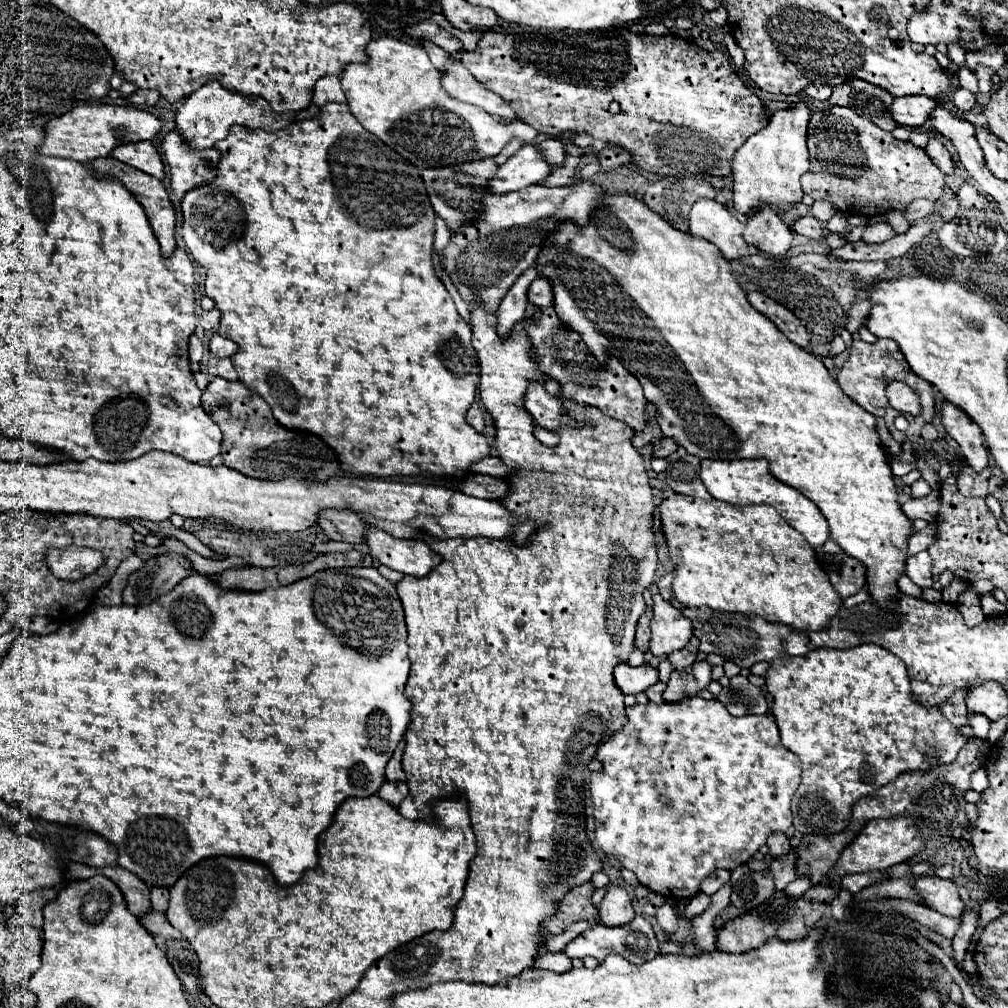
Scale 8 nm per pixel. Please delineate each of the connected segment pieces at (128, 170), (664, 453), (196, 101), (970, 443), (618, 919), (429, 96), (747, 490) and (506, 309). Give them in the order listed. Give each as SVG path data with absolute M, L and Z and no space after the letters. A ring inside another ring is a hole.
M105 156L105 158L99 158L99 160L93 160L93 170L99 172L101 176L113 176L113 178L119 178L125 188L139 200L139 204L143 206L149 222L151 222L151 228L159 240L159 246L161 246L161 254L163 256L171 256L177 248L175 244L175 208L173 208L173 202L169 200L169 192L165 190L163 182L157 180L157 178L151 178L149 174L143 174L141 170L135 170L133 166L127 166L111 156Z
M661 438L661 442L657 444L657 452L655 452L655 448L653 448L653 454L655 454L655 458L667 458L667 456L673 454L677 448L679 448L679 444L677 444L673 438Z
M207 82L181 104L175 122L179 126L183 140L189 142L193 148L211 148L215 142L227 138L227 132L233 124L277 132L291 126L297 120L297 114L299 112L277 114L265 98L247 98L243 94L231 94L231 90L225 90L219 82Z
M947 400L941 406L941 422L945 432L959 444L967 464L975 472L981 472L989 464L989 456L987 456L985 438L979 426L971 422L971 418L967 418L967 414L959 410L959 406L951 406L951 402Z
M609 884L607 894L605 894L603 902L599 904L599 914L601 914L603 926L615 928L615 926L623 926L623 924L631 922L631 918L635 918L635 912L633 912L629 892L621 886Z
M379 38L369 42L367 56L369 60L365 64L347 64L341 74L351 114L365 130L373 132L419 168L451 166L497 156L513 138L521 144L531 144L537 138L537 130L527 122L513 120L511 124L501 124L485 110L447 96L441 86L441 72L431 64L419 44ZM435 108L443 112L421 112Z
M701 460L701 480L707 488L707 492L723 502L729 504L769 504L773 506L795 530L799 530L805 540L813 546L819 548L825 544L829 538L829 526L821 510L807 500L799 490L779 482L773 478L769 472L769 462L767 460Z
M531 266L529 270L525 270L517 280L515 284L511 286L511 290L505 294L505 298L501 300L499 304L499 322L497 322L497 332L499 336L507 336L513 328L515 322L519 322L527 308L529 308L529 302L527 302L527 290L531 286L531 282L535 278L539 278L539 270L535 266Z

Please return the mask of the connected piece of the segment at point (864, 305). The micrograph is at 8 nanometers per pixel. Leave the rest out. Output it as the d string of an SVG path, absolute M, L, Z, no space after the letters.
M861 300L861 302L855 302L855 306L849 310L849 322L847 322L847 330L849 332L857 332L865 320L867 320L867 314L871 312L871 300Z

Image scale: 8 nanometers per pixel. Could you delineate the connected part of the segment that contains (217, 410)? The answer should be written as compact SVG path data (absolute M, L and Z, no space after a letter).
M217 376L203 390L201 402L205 412L223 432L221 456L225 466L259 480L283 480L293 476L301 482L327 482L341 472L341 462L337 462L335 452L327 448L319 436L303 430L289 430L277 422L271 422L275 418L267 402L243 382L227 382L225 378Z

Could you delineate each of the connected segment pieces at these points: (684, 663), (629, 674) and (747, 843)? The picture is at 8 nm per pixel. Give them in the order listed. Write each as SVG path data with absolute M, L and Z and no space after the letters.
M693 636L685 648L671 652L671 654L667 656L667 660L673 664L673 668L677 668L677 670L685 670L687 666L691 666L691 664L695 662L697 652L699 652L697 646L699 646L699 640Z
M623 662L615 668L615 684L623 690L623 694L643 692L657 680L657 670L647 662L643 666L629 666L627 662Z
M693 696L689 700L681 700L675 704L635 704L627 708L627 718L629 722L613 734L607 742L603 742L597 748L597 758L601 762L601 770L591 772L591 800L593 800L593 818L595 818L595 840L599 848L605 854L613 854L623 868L631 870L639 884L647 886L651 892L657 892L661 896L673 898L673 900L689 900L699 892L701 882L715 870L725 868L725 870L735 870L737 866L745 864L767 840L767 836L775 830L787 832L791 828L791 798L801 782L801 762L797 754L789 752L781 742L779 742L779 730L775 724L773 714L763 714L763 716L733 716L729 710L717 700L705 700L699 696Z

